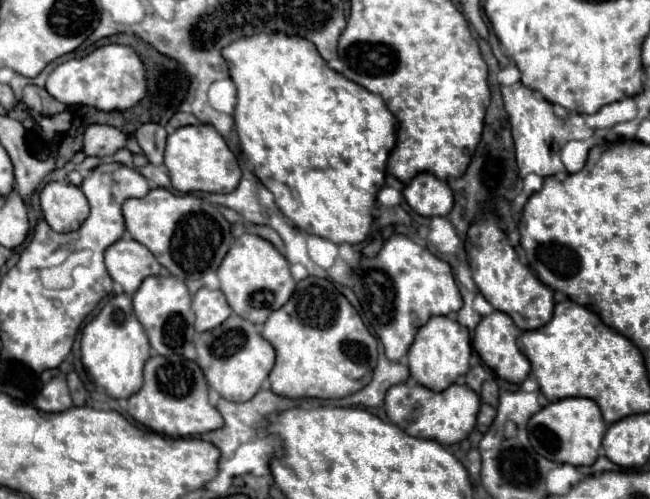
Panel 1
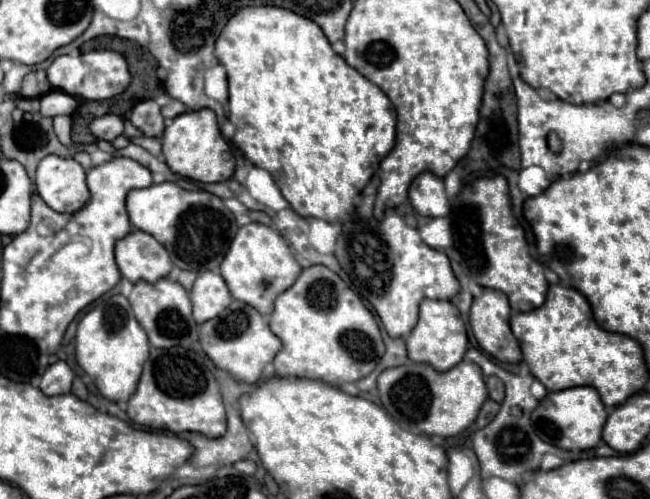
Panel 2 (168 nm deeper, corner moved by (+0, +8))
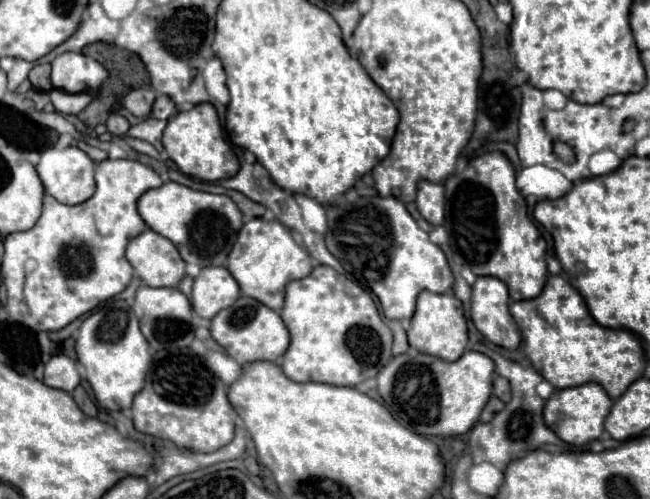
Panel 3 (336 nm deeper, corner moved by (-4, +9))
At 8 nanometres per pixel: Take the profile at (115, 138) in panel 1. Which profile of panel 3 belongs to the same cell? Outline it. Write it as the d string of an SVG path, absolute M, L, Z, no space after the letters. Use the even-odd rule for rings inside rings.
M112 113L112 115L108 117L108 121L106 121L106 127L108 127L108 131L110 131L112 135L118 135L118 137L124 137L124 135L128 133L128 129L130 129L128 121L126 121L120 113Z

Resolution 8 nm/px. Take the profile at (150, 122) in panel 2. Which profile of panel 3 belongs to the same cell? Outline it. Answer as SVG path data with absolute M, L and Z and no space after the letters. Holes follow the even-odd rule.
M142 87L142 89L134 89L124 97L124 107L140 117L140 119L148 119L152 113L152 105L156 101L156 91L150 87Z

